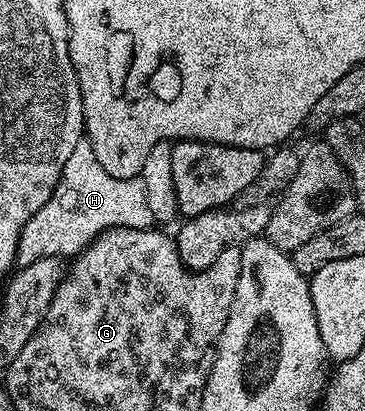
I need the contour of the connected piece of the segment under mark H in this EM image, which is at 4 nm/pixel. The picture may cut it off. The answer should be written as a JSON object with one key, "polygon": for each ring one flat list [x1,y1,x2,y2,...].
{"polygon":[[83,138,75,142,75,150,71,158,67,158,67,166,63,166,61,181,55,186,51,198,23,228,17,247,17,264,39,262,39,258,48,256,73,258,109,228,151,228,154,224,141,179,111,178,111,174,99,166,91,142]]}

